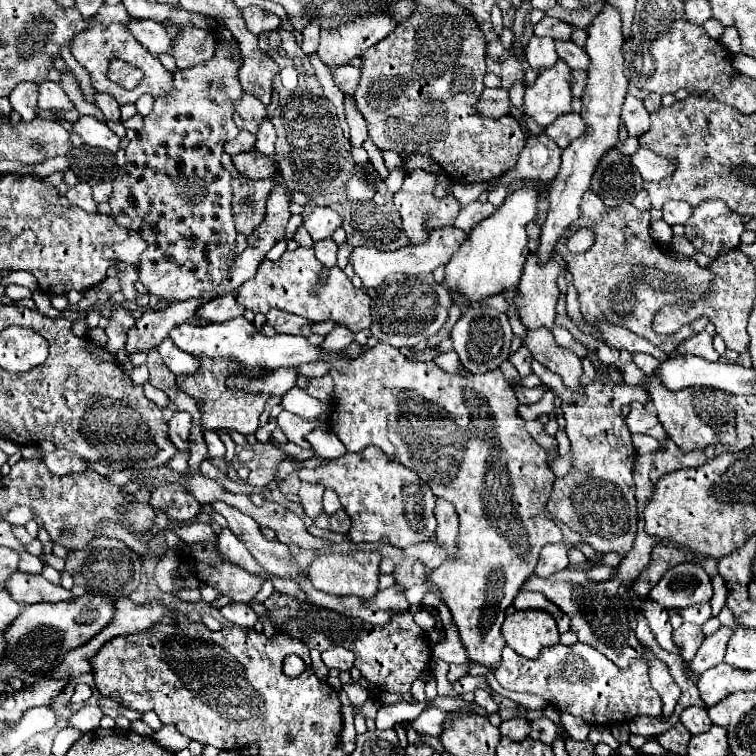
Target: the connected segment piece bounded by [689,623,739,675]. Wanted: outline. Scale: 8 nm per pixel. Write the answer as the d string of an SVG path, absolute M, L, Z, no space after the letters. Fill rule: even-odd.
M735 623L735 627L721 627L717 633L709 635L703 645L699 647L695 659L689 663L691 671L695 671L697 675L705 673L707 669L719 665L725 657L725 649L727 649L727 643L731 639L731 635L735 633L735 629L739 627L739 623ZM699 661L699 663L697 663Z

